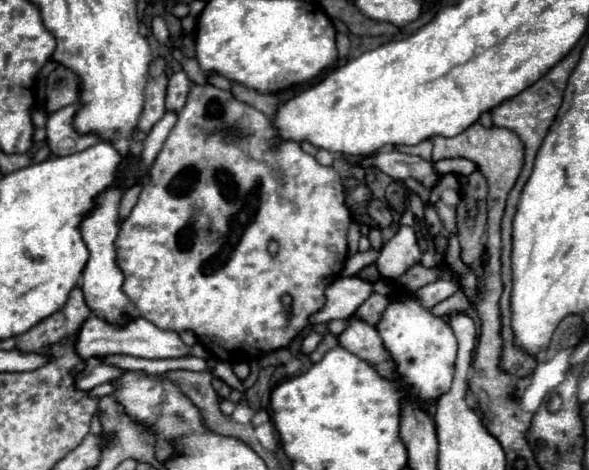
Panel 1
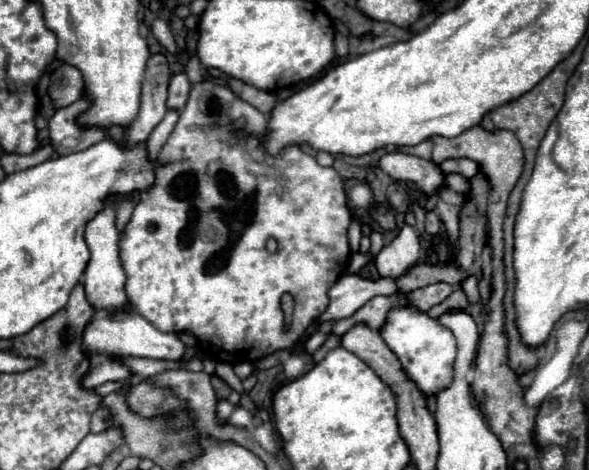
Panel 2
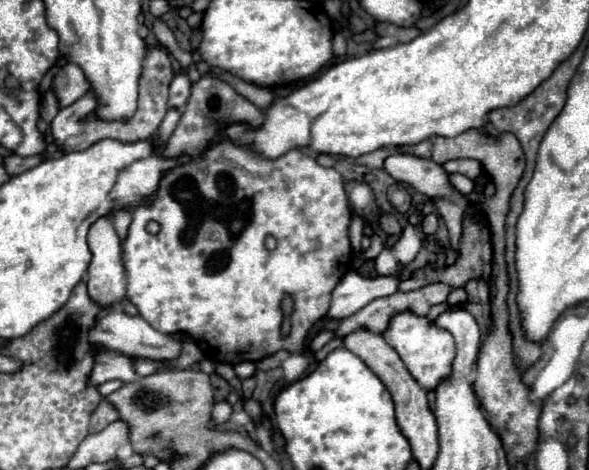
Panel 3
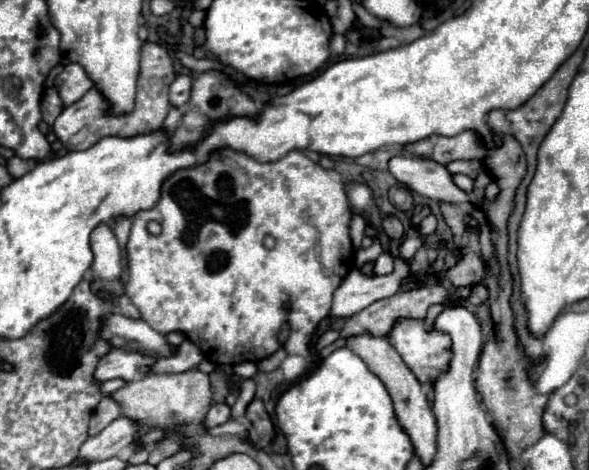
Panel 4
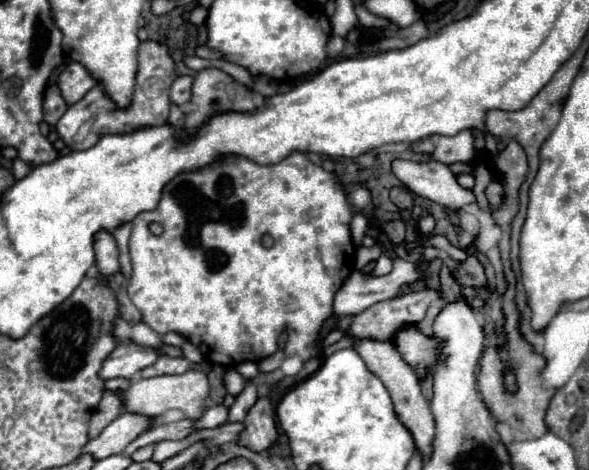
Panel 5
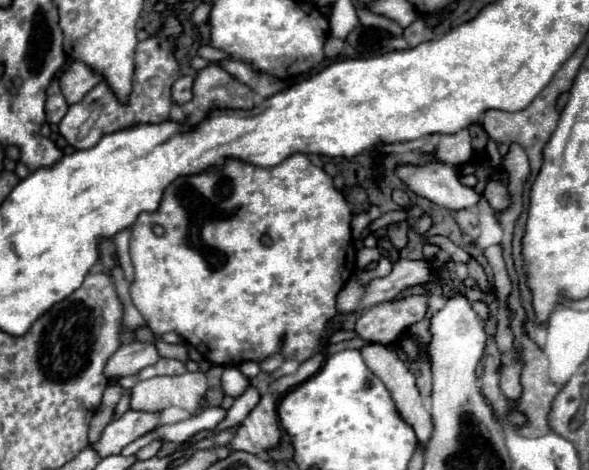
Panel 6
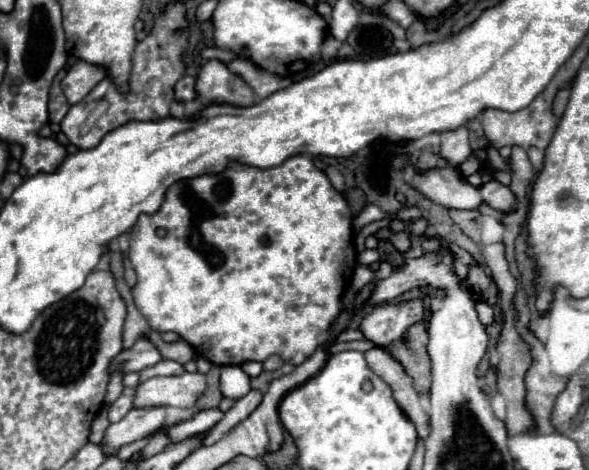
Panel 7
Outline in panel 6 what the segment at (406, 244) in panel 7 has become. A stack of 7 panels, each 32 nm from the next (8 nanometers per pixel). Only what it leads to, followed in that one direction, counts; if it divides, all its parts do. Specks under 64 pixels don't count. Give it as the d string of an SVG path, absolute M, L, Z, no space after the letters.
M400 222L400 224L388 226L388 238L398 250L406 248L406 244L408 244L408 224Z

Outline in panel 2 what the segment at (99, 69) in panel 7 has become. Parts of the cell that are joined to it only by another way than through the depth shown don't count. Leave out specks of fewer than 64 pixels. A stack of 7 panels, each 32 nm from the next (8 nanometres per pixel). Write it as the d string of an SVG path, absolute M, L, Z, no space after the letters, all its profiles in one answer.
M62 64L60 68L56 68L52 72L48 92L54 100L54 106L64 108L84 96L86 84L84 84L84 78L78 68L74 68L70 64Z

